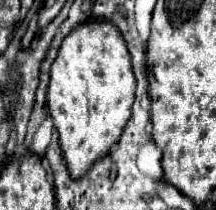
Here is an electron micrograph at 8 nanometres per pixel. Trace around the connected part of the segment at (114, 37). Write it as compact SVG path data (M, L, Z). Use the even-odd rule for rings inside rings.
M88 19L74 33L66 35L58 49L58 57L50 69L50 83L48 83L48 113L54 119L54 127L60 135L60 147L64 153L64 161L72 179L78 179L92 167L92 163L104 157L110 147L120 139L128 119L132 117L132 103L136 91L136 77L132 73L130 51L126 49L126 41L122 41L122 33L110 25L110 21L94 21Z

